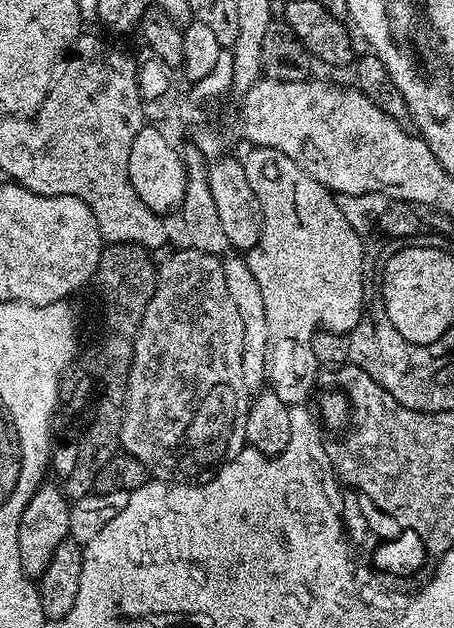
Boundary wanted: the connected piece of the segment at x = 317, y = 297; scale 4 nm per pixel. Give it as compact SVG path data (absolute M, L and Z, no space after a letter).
M256 146L248 149L250 152L243 156L245 173L247 174L247 182L251 182L251 190L255 190L255 198L259 198L261 203L261 213L263 214L263 230L259 242L254 248L248 249L247 259L251 266L251 274L255 274L255 282L259 282L259 291L263 294L263 307L267 310L267 362L265 370L267 373L268 387L275 394L279 394L279 398L284 404L290 406L301 406L306 403L305 399L313 392L313 383L317 380L317 372L319 373L319 365L315 354L313 353L313 336L319 331L319 326L325 326L332 314L333 308L337 312L341 312L345 308L345 304L362 303L362 275L361 268L361 242L362 237L353 232L351 226L348 225L347 219L344 218L343 210L340 209L338 201L335 199L334 193L328 188L324 188L318 182L313 180L305 173L305 171L294 162L291 158L287 158L287 154L283 154L279 150L271 150L270 148L259 148Z

